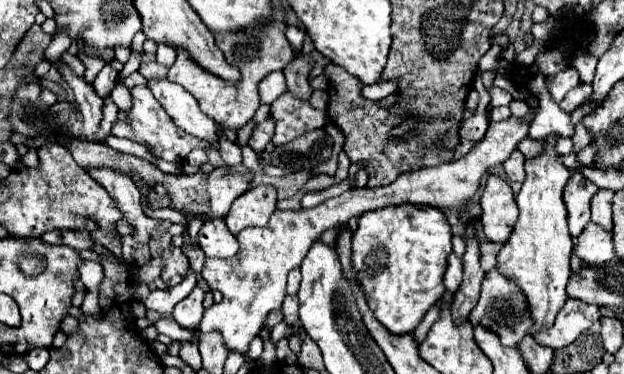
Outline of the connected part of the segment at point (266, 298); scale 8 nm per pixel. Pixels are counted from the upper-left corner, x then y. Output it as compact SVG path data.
M530 108L524 118L510 116L502 122L490 122L486 136L464 158L456 162L406 172L384 188L354 188L310 210L276 210L268 226L242 230L240 234L236 234L240 250L234 260L204 260L202 278L206 280L210 290L220 290L224 298L220 304L212 304L208 310L204 310L200 332L218 330L224 336L228 350L238 350L240 354L246 354L248 344L262 330L266 316L282 306L282 300L286 296L288 272L300 266L308 248L320 238L324 230L346 224L350 218L360 218L364 212L398 204L464 208L468 200L476 194L480 178L488 172L488 168L494 164L502 164L516 150L518 142L528 136L528 128L534 114L536 112Z

